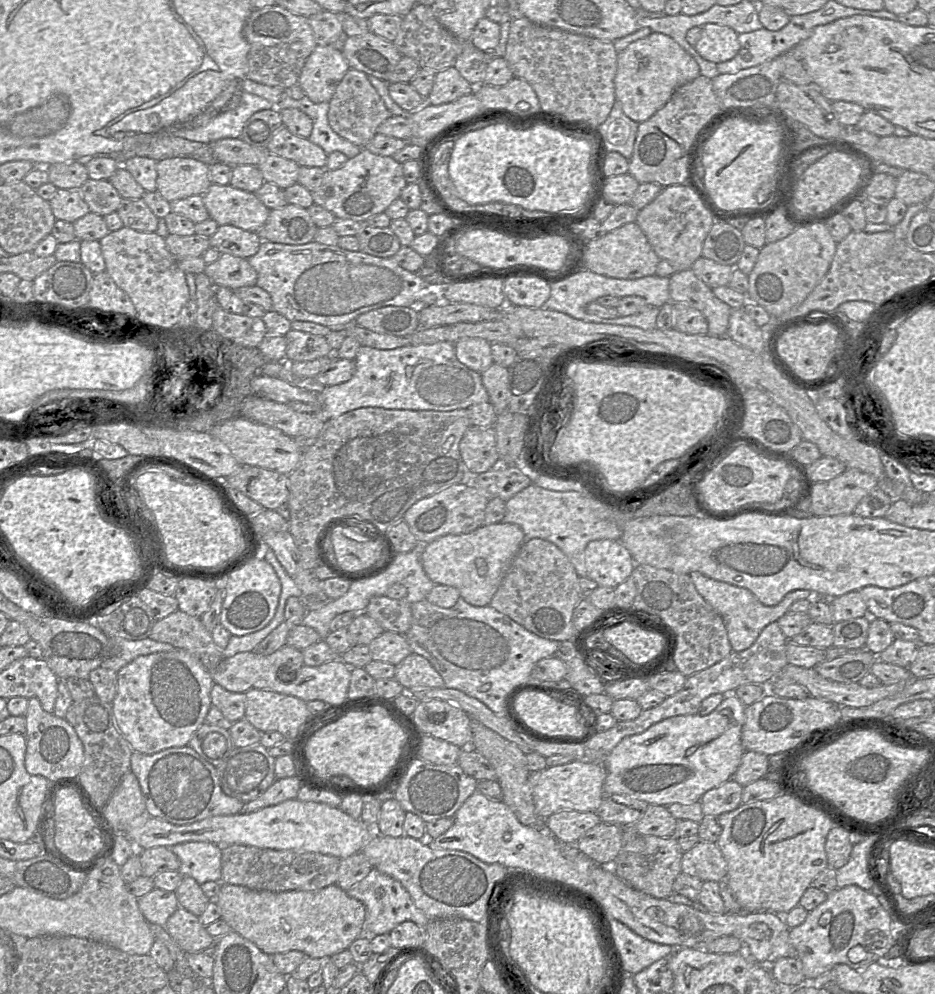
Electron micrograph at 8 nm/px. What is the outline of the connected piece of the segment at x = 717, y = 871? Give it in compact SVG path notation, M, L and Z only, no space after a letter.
M700 841L683 853L681 871L703 882L720 882L726 878L727 863L716 843Z

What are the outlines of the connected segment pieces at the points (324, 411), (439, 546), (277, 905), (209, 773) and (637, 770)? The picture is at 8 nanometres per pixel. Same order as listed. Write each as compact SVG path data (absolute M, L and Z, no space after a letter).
M441 341L434 344L405 345L395 349L381 350L361 346L358 350L353 377L335 386L325 386L320 393L321 410L315 415L323 422L336 418L349 411L364 407L385 409L453 411L489 402L489 395L482 383L481 373L463 365L456 357L455 343Z
M517 524L482 525L466 534L447 534L422 544L421 563L435 584L455 587L466 602L483 607L490 604L525 541L525 534Z
M222 884L215 897L221 919L232 931L273 955L301 951L311 958L330 958L364 934L366 909L337 884L314 891L271 892Z
M188 745L167 748L151 755L133 751L130 771L138 779L146 815L174 825L192 824L211 816L238 814L245 804L222 791L216 767Z
M735 690L723 693L724 700L708 715L678 715L650 726L640 734L623 738L603 762L606 779L605 795L621 794L645 801L649 805L668 807L671 804L691 804L709 790L732 779L745 752L741 731L745 722L746 706L736 696Z

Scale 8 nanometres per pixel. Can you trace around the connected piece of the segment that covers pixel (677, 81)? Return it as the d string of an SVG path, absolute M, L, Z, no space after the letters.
M655 32L632 42L618 53L615 98L628 118L642 123L660 110L677 88L700 75L699 66L691 55L671 37Z

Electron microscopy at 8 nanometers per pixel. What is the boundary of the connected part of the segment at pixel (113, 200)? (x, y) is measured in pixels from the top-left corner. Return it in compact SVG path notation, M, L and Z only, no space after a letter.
M88 179L79 189L89 210L100 216L117 212L121 196L109 180Z

